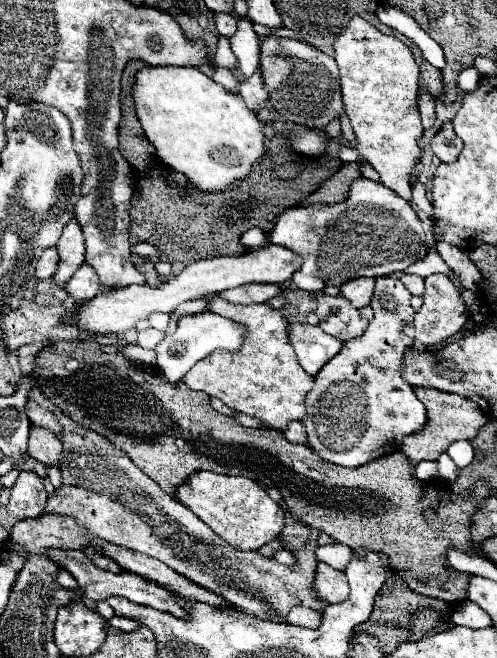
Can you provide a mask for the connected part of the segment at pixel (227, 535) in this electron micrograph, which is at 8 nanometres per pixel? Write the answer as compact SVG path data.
M207 470L193 472L187 484L175 490L175 500L195 512L213 532L239 550L257 550L279 536L279 528L283 528L277 502L255 480L245 476L225 476Z

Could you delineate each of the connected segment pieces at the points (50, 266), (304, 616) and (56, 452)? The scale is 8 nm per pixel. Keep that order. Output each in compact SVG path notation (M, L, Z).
M47 248L43 250L39 262L37 262L37 268L35 268L35 276L45 280L45 278L51 278L55 272L57 272L57 262L59 262L59 254L57 254L57 248Z
M299 606L299 608L293 608L293 610L287 614L285 622L287 622L287 624L293 624L293 626L303 626L303 628L315 630L315 628L319 628L319 624L321 624L321 614L315 612L315 610L311 610L311 608Z
M31 426L31 434L29 434L29 456L35 458L37 462L49 466L57 466L61 462L61 440L53 434L47 432L47 428L39 428L39 426Z

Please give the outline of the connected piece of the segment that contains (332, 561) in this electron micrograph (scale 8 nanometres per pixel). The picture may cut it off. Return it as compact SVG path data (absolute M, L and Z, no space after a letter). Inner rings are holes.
M339 542L329 544L329 546L319 546L315 554L317 554L319 562L325 562L335 570L345 570L347 560L351 560L351 548L339 544Z

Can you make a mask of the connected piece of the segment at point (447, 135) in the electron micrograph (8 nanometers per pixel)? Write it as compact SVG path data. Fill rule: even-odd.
M451 122L443 124L441 130L433 136L431 148L433 148L433 154L435 154L441 162L453 162L453 160L457 160L459 152L463 150L463 142L461 142L459 136L453 132Z

